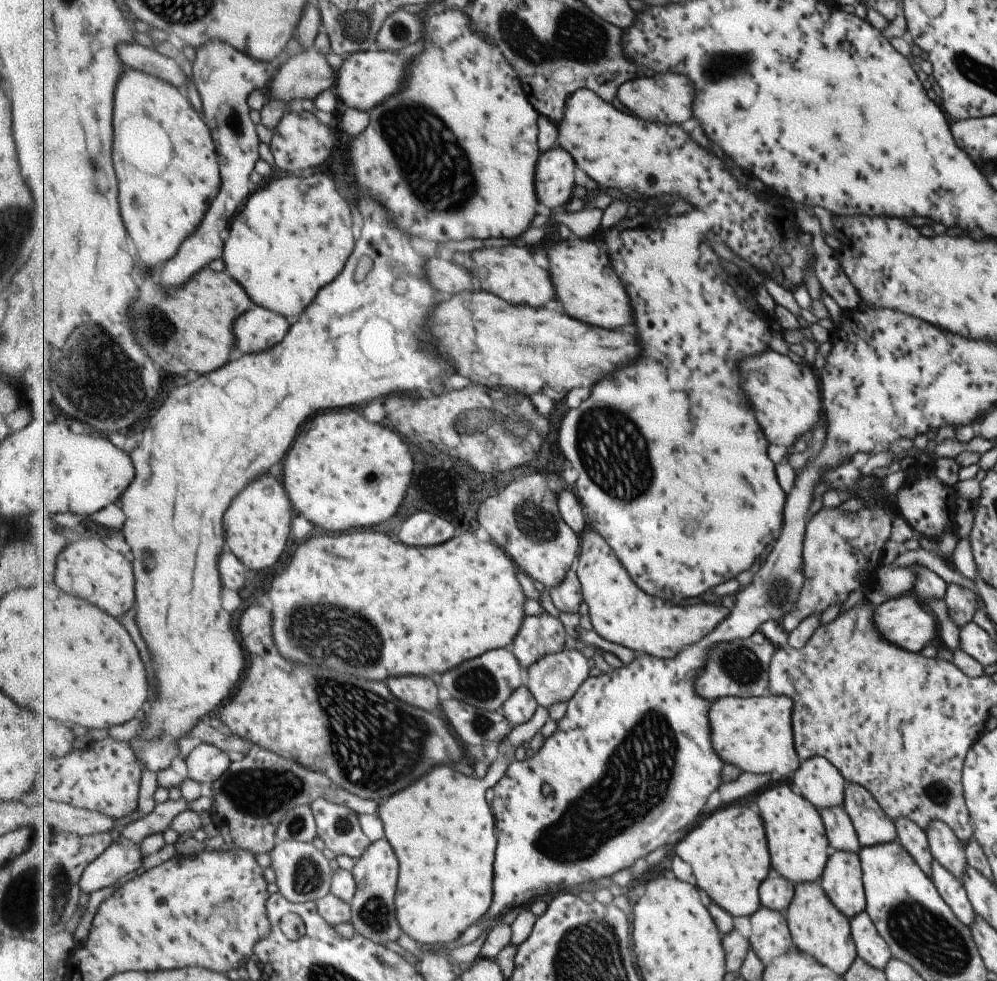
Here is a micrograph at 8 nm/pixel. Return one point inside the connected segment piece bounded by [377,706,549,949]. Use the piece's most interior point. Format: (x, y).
(443, 829)

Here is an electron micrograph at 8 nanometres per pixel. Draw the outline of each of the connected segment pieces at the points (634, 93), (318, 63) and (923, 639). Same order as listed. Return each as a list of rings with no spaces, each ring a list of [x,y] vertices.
[[[651,73],[643,78],[635,77],[620,86],[618,100],[637,117],[651,122],[665,124],[683,124],[693,118],[693,98],[696,86],[689,76],[677,73]]]
[[[317,49],[303,50],[289,58],[281,72],[273,78],[269,101],[283,100],[283,103],[301,98],[309,104],[322,92],[335,87],[337,72],[329,66],[325,55]]]
[[[911,593],[891,598],[885,604],[874,607],[873,623],[889,642],[909,652],[919,653],[928,644],[937,642],[937,625],[934,616],[929,612],[926,604]]]

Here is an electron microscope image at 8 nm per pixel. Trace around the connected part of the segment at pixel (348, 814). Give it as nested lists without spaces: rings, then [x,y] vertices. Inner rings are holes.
[[[318,798],[312,804],[318,836],[336,856],[349,855],[360,859],[373,844],[365,834],[359,815],[342,803]]]

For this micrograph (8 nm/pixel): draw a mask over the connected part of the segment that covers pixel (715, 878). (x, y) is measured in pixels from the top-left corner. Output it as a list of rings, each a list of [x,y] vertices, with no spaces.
[[[731,806],[727,810],[717,812],[715,816],[703,818],[703,826],[689,834],[685,842],[681,840],[675,845],[674,852],[685,862],[691,864],[697,879],[697,887],[705,892],[705,897],[717,903],[733,916],[752,917],[762,906],[760,886],[769,876],[772,868],[772,854],[768,845],[768,834],[764,821],[758,810],[745,806]]]

